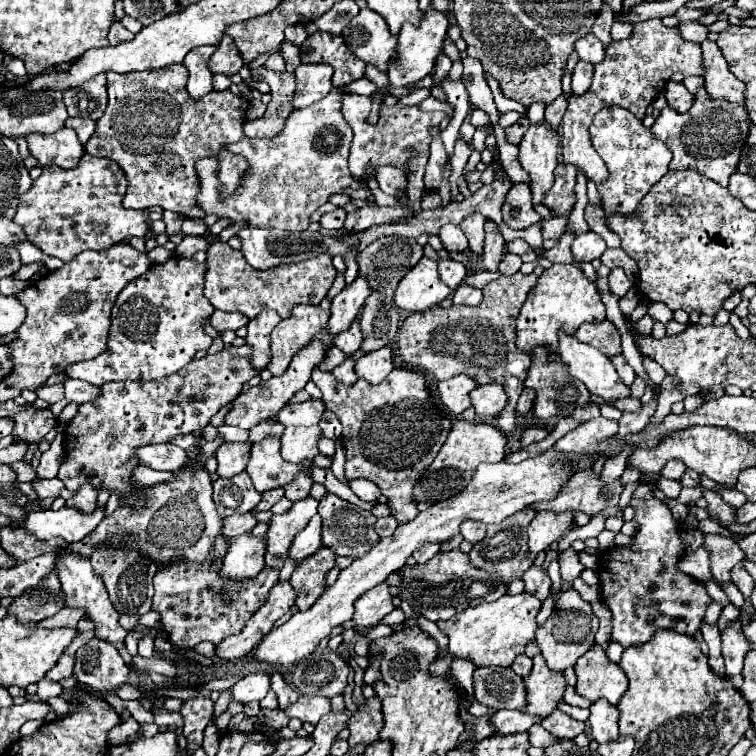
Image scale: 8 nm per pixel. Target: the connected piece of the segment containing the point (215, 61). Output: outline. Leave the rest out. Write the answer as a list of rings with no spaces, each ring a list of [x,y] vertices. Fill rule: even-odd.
[[[224,36],[224,38],[222,38],[222,42],[218,44],[218,50],[216,50],[214,56],[210,58],[208,66],[210,66],[210,70],[212,70],[214,74],[216,74],[216,72],[222,72],[222,74],[230,76],[230,74],[240,72],[240,68],[244,66],[244,62],[242,62],[242,58],[238,56],[234,38],[230,38],[230,36]]]

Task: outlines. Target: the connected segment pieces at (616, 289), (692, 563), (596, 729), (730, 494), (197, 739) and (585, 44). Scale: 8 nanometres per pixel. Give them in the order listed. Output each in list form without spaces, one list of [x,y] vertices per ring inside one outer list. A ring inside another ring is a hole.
[[[614,268],[612,272],[610,272],[610,276],[608,276],[608,284],[610,284],[610,292],[612,294],[616,294],[618,298],[622,298],[628,290],[630,290],[630,280],[626,278],[626,274],[624,274],[624,270],[622,268]]]
[[[700,546],[696,552],[684,554],[682,560],[678,562],[678,570],[680,572],[686,572],[688,576],[694,576],[698,580],[712,578],[712,574],[710,574],[710,560],[708,560],[706,548]]]
[[[596,700],[590,706],[590,718],[586,724],[590,724],[592,738],[598,744],[618,738],[618,716],[618,708],[614,704],[606,704],[606,700]]]
[[[720,490],[720,496],[732,508],[742,508],[746,504],[746,500],[742,500],[740,492],[736,492],[736,490]]]
[[[206,696],[184,700],[182,704],[182,718],[184,718],[184,736],[188,740],[188,754],[202,744],[202,732],[210,724],[214,712],[214,702]]]
[[[588,32],[584,38],[580,38],[574,44],[574,48],[576,48],[580,60],[584,60],[584,62],[598,64],[604,58],[604,44],[600,40],[594,40],[594,34],[592,32]]]

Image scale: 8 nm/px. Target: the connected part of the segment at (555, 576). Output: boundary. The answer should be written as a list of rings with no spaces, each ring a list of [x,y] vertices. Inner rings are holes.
[[[554,558],[548,566],[548,576],[552,578],[552,586],[554,586],[554,598],[560,594],[560,566],[558,564],[558,558]]]

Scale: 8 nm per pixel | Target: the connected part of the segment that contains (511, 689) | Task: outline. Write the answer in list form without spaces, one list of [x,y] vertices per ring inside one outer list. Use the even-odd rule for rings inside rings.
[[[478,668],[474,672],[474,696],[492,710],[526,704],[524,680],[512,668]]]

